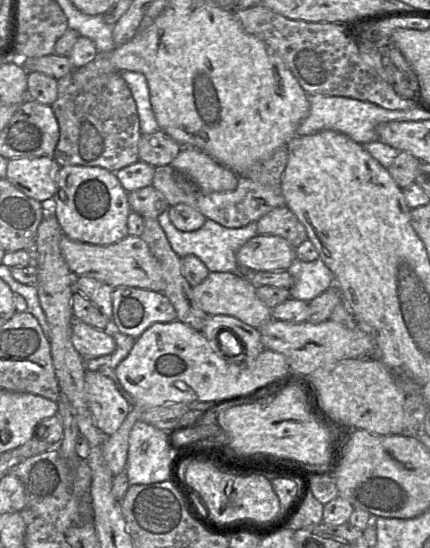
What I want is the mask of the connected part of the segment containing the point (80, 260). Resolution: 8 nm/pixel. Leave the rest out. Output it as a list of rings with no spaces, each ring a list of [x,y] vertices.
[[[62,235],[60,249],[69,269],[77,277],[90,277],[112,288],[133,287],[164,292],[166,282],[161,266],[141,237],[128,235],[112,245],[93,245],[71,240]]]

